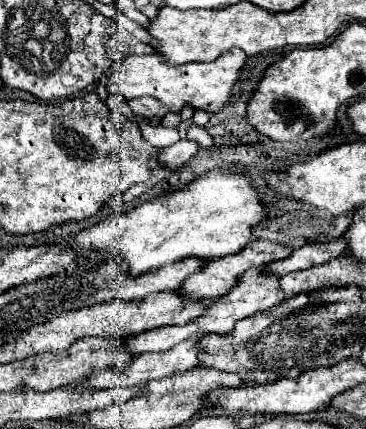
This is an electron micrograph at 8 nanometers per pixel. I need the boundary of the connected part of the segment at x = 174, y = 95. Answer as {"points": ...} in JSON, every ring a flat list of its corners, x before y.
{"points":[[232,49,230,53,222,53,212,63,186,63,186,65,170,65,160,55,142,55,142,57,130,55,126,61,112,63,110,66,112,73,104,79,104,84,107,91,122,95,124,99,134,99,134,97,142,97,142,95,156,97,158,101,168,105,170,111,180,111,188,103,188,105,192,105,196,109,204,109,208,113,220,113,226,109,228,101,232,99,232,87,240,81,240,71,242,71,246,59,248,59,248,55,242,49]]}

